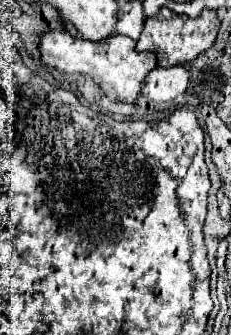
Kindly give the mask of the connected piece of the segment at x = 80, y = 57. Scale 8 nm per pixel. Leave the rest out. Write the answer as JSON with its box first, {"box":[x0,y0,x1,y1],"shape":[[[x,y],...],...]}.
{"box":[40,30,156,102],"shape":[[[48,30],[40,34],[40,54],[42,62],[54,70],[66,72],[66,74],[84,74],[90,76],[102,92],[118,102],[134,102],[140,94],[144,76],[156,66],[156,58],[152,52],[136,52],[136,42],[124,34],[108,36],[100,42],[84,40],[70,30]]]}

